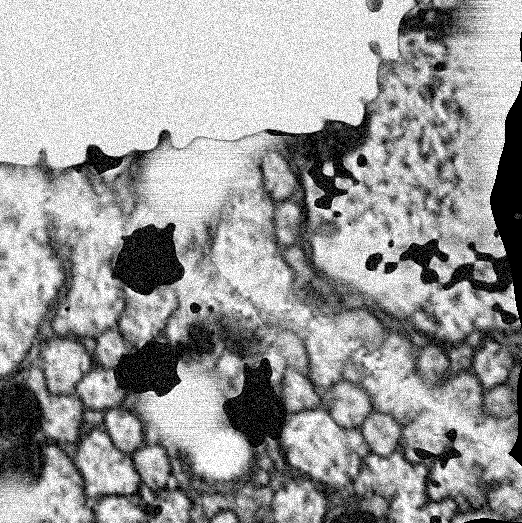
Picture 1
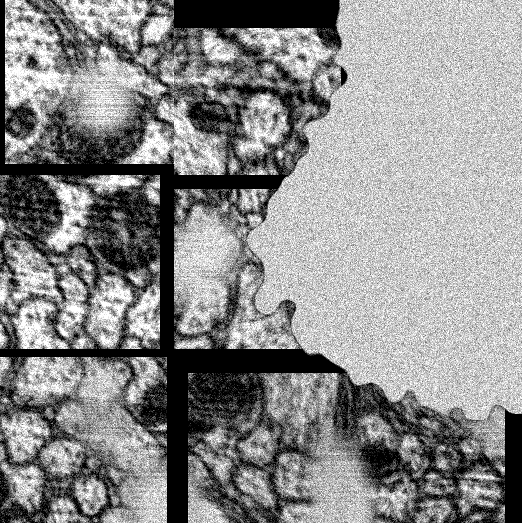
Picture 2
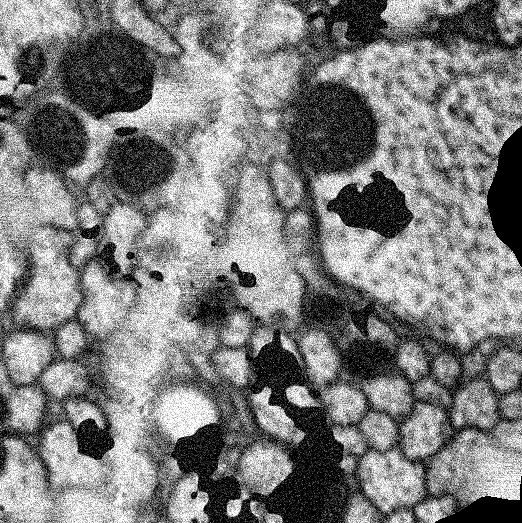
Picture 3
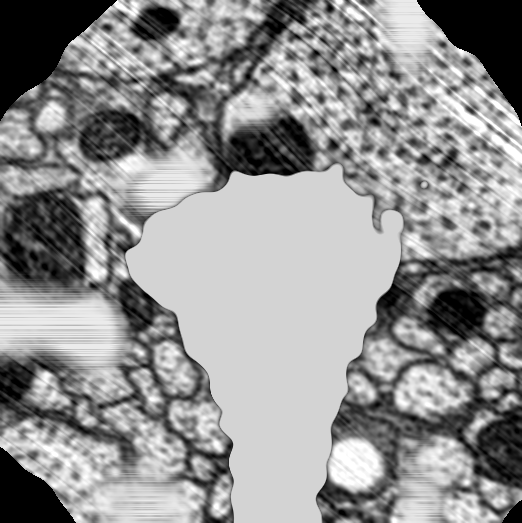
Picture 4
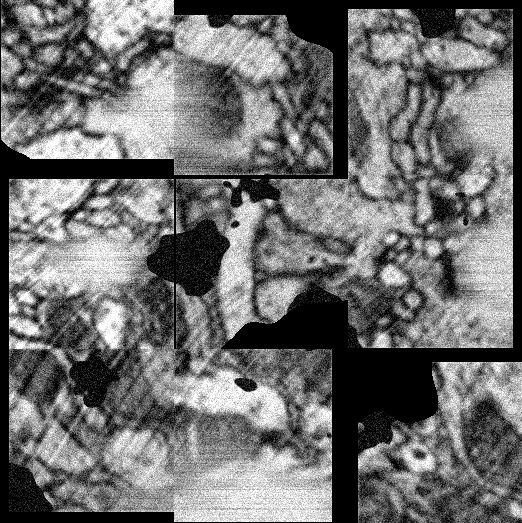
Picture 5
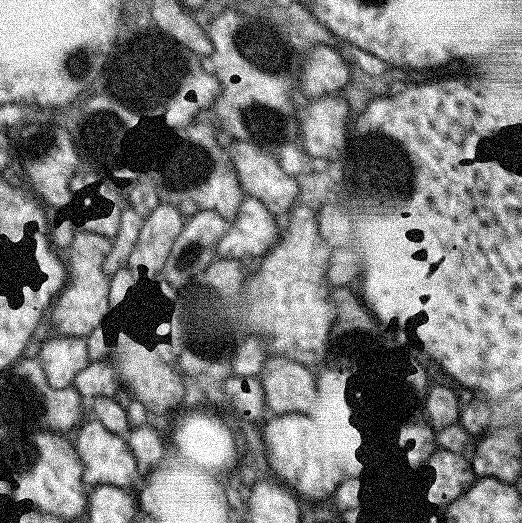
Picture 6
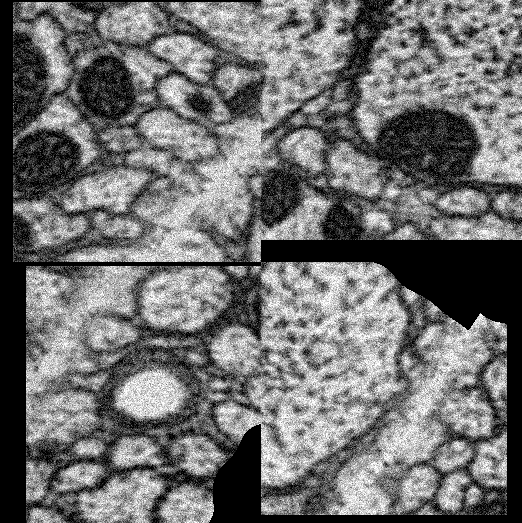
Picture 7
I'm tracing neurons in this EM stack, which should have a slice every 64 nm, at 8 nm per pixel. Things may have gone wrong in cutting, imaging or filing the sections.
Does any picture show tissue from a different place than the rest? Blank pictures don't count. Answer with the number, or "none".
5

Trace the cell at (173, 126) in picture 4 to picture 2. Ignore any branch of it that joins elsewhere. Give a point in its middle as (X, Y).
(261, 123)

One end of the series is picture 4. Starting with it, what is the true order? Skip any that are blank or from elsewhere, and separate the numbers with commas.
4, 6, 7, 3, 1, 2

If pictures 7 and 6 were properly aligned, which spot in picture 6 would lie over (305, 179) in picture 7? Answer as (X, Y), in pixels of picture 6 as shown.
(290, 80)

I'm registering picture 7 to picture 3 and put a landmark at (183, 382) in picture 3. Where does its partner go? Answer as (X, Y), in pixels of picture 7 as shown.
(112, 386)

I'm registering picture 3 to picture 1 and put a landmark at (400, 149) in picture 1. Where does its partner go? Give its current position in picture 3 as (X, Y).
(407, 157)

